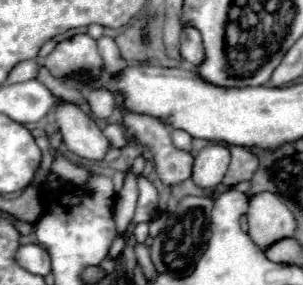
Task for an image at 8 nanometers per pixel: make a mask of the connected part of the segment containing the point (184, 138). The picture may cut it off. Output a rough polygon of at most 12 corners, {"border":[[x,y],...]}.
{"border":[[172,131],[172,141],[182,151],[192,151],[192,137],[186,131]]}

